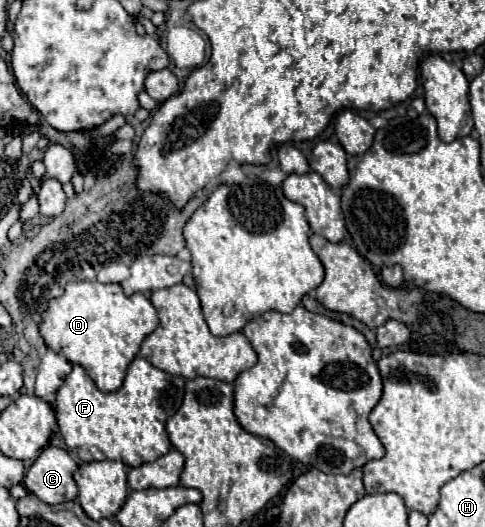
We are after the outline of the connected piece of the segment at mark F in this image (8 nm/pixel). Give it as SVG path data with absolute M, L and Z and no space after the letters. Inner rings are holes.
M138 356L128 366L122 388L106 394L96 388L82 366L74 364L64 386L56 392L54 402L58 426L68 452L78 454L82 462L120 460L128 468L158 460L172 448L166 434L166 420L180 408L184 384L186 380L182 376L162 372Z

